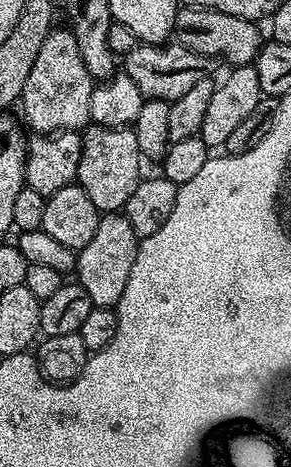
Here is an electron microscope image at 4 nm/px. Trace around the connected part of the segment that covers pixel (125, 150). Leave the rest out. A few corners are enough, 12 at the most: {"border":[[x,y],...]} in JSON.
{"border":[[94,124],[76,177],[98,211],[121,211],[140,181],[133,129]]}

